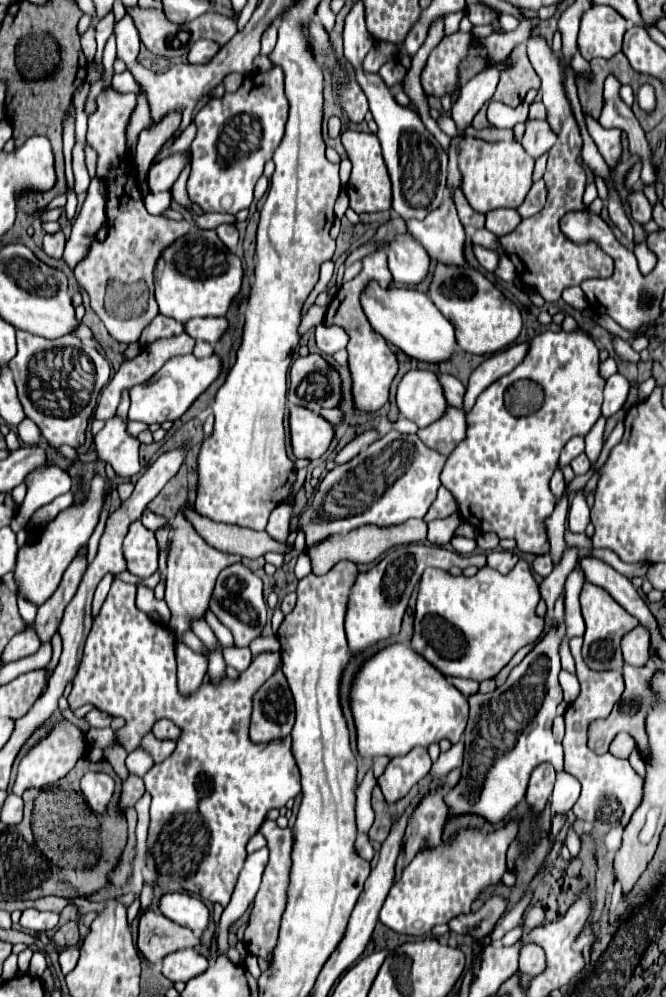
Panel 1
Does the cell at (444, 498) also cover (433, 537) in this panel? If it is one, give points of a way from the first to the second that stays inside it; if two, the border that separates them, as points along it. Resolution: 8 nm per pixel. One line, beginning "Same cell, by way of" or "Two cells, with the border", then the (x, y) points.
Two cells, with the border (428, 523), (438, 518), (447, 518), (458, 511)

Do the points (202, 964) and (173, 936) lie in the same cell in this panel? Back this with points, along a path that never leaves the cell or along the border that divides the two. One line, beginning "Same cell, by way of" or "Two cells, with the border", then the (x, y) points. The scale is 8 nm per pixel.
Two cells, with the border (160, 963), (167, 955), (175, 953), (175, 951), (180, 951), (181, 949), (188, 948), (199, 949)

